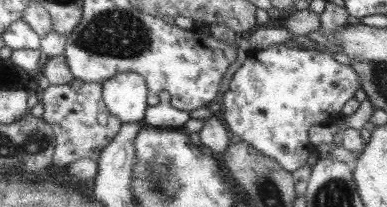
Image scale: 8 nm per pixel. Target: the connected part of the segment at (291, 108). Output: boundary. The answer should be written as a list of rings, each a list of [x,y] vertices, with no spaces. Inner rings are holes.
[[[275,43],[275,45],[265,50],[251,50],[248,52],[246,61],[234,73],[229,89],[224,92],[222,100],[220,101],[222,104],[221,107],[225,110],[223,112],[223,120],[225,120],[225,126],[229,126],[228,130],[231,132],[233,139],[248,142],[259,152],[265,154],[265,156],[274,158],[285,170],[292,173],[298,168],[303,168],[303,166],[307,165],[307,158],[309,158],[311,153],[315,150],[315,146],[309,142],[307,134],[309,127],[313,126],[313,124],[332,124],[339,122],[343,117],[342,108],[346,106],[347,102],[354,98],[355,93],[361,86],[361,77],[358,76],[358,71],[349,63],[347,66],[345,66],[345,62],[343,64],[337,64],[337,62],[333,60],[333,55],[327,54],[327,51],[325,52],[325,58],[323,58],[323,54],[317,49],[297,50],[297,48],[285,48],[285,46],[279,46],[278,43]]]

